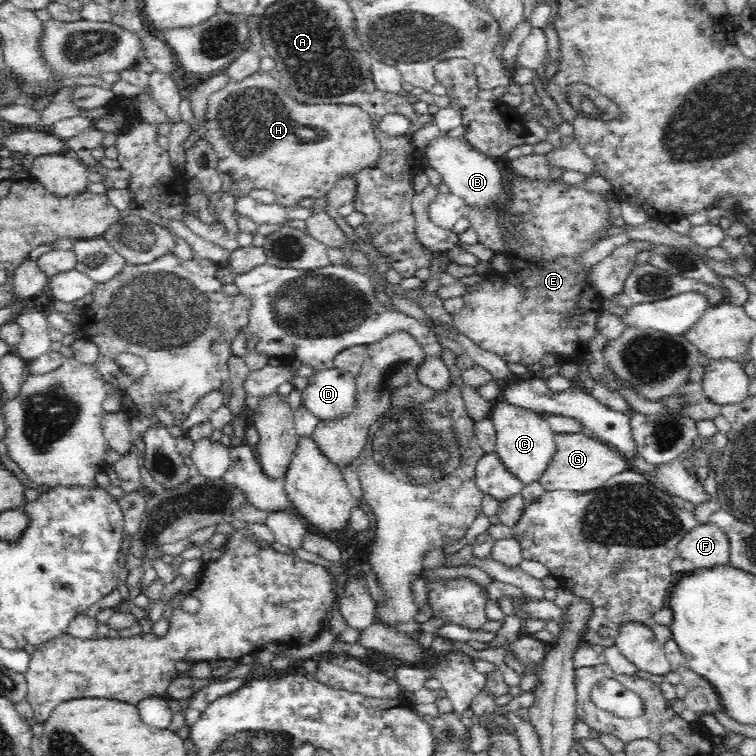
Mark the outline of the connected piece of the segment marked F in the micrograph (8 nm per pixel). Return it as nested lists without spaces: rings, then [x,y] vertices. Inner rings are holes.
[[[712,523],[696,525],[687,532],[677,544],[678,556],[692,564],[693,569],[710,569],[716,566],[729,564],[730,545],[723,530]]]

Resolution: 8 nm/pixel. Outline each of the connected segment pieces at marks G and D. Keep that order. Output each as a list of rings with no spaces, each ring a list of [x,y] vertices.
[[[584,433],[555,434],[556,452],[539,483],[545,490],[565,490],[568,492],[588,492],[610,482],[612,477],[631,468],[627,459],[612,450],[599,439],[592,440]]]
[[[336,368],[316,371],[309,377],[307,387],[301,391],[301,404],[321,421],[344,418],[354,410],[356,404],[355,377]]]

